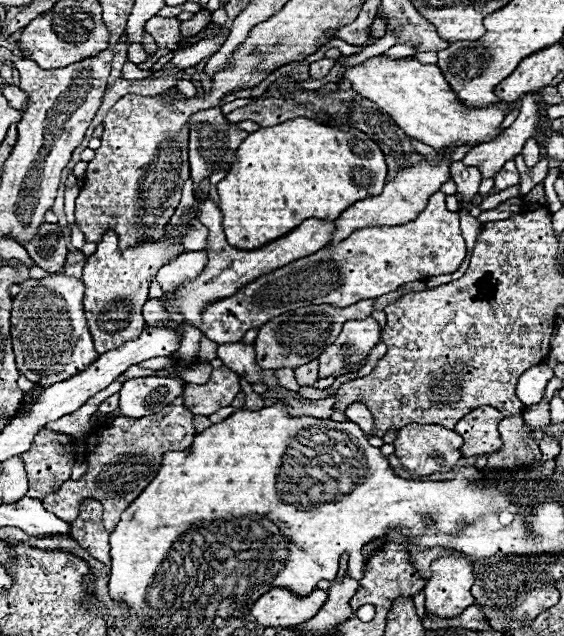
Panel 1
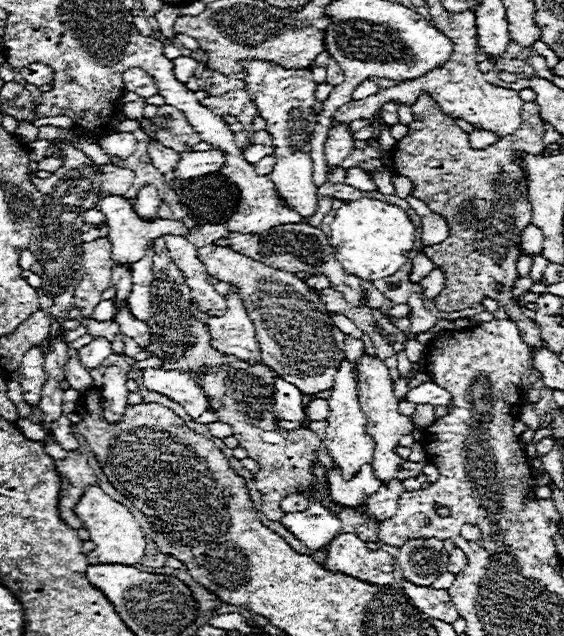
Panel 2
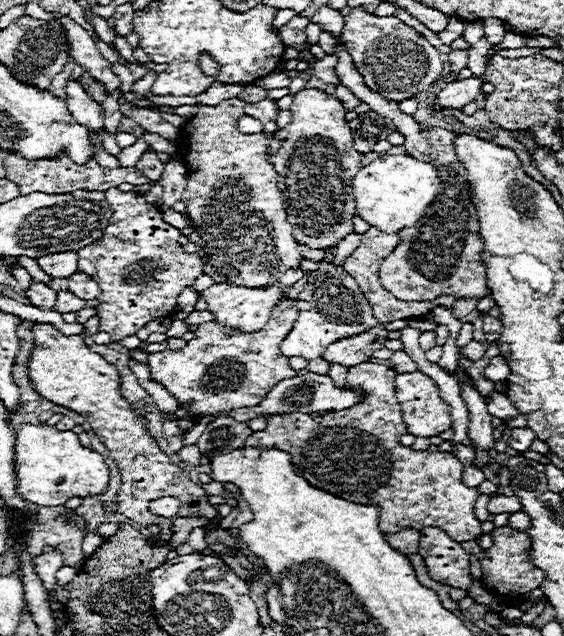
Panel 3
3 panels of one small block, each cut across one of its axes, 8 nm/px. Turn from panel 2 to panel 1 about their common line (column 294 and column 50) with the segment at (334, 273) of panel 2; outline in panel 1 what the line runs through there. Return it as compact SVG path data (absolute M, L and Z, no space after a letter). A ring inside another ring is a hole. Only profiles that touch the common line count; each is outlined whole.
M46 224L44 232L38 232L24 248L46 272L62 270L68 254L64 232L58 224Z

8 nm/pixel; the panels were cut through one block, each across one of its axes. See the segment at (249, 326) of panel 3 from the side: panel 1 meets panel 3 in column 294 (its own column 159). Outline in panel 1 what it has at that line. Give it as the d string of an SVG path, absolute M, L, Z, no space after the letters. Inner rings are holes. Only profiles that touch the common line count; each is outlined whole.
M188 252L188 254L180 254L176 258L176 262L170 262L168 266L162 266L156 274L156 280L160 282L162 290L166 296L172 296L176 286L180 286L184 280L188 278L196 278L204 266L206 266L206 252Z

